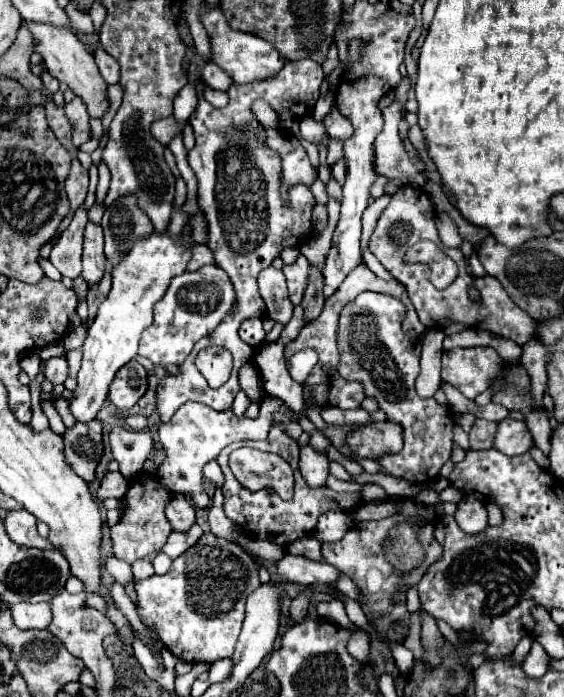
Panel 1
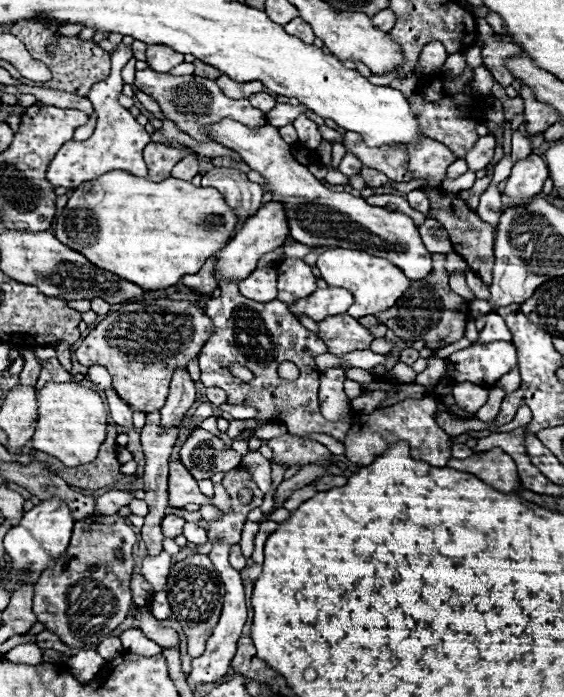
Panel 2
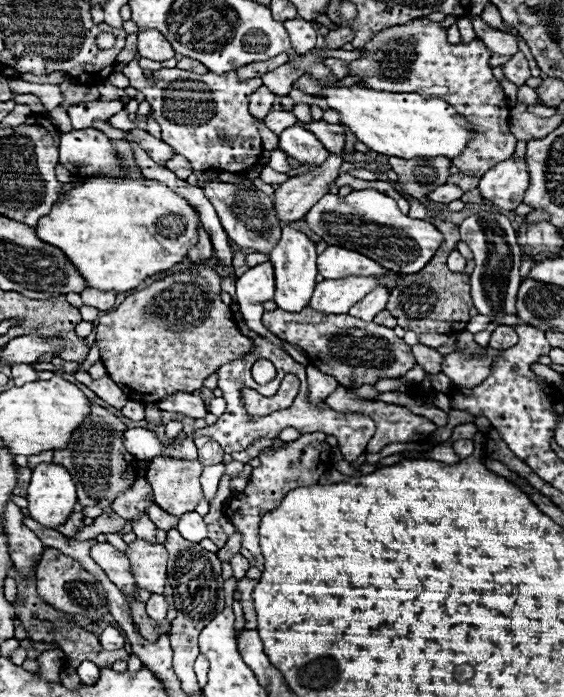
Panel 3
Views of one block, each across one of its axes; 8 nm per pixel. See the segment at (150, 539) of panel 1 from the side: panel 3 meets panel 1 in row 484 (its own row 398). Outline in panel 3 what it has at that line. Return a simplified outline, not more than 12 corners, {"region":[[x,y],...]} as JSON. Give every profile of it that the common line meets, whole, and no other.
{"region":[[204,264],[100,316],[108,376],[156,404],[252,350]]}

